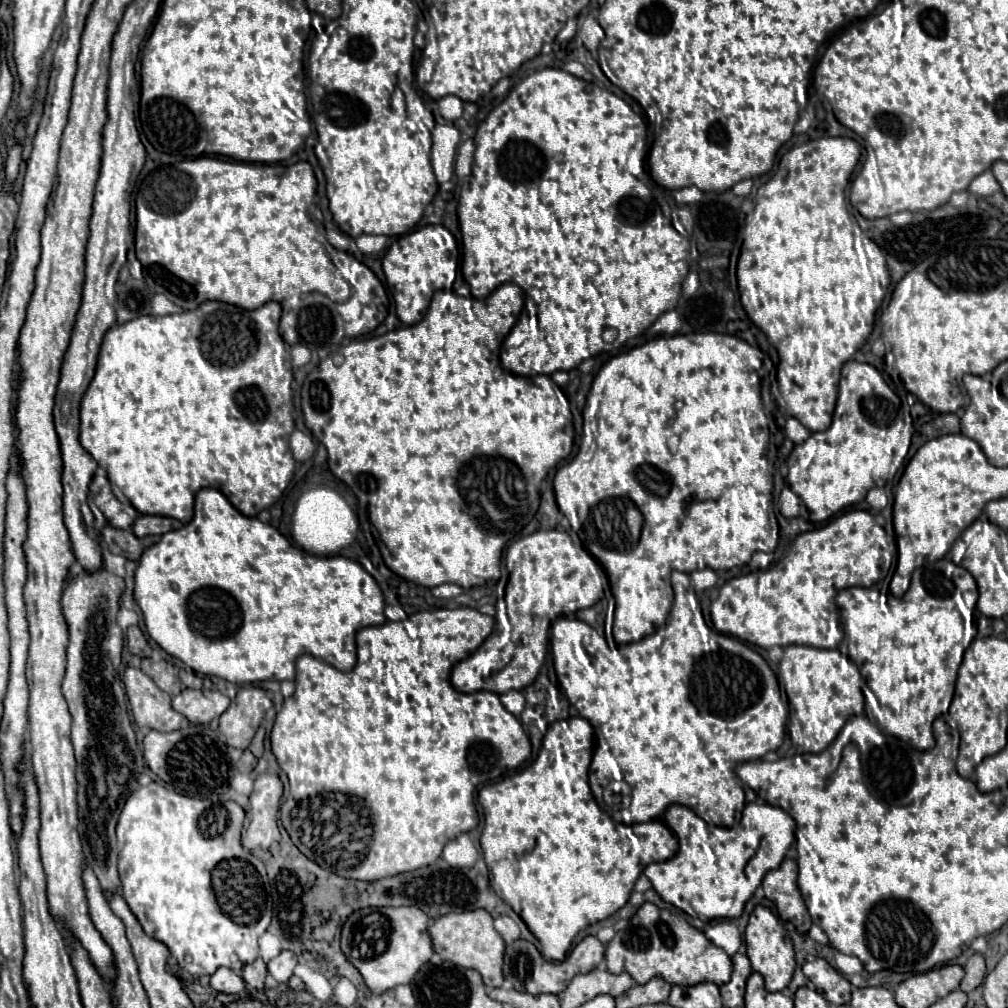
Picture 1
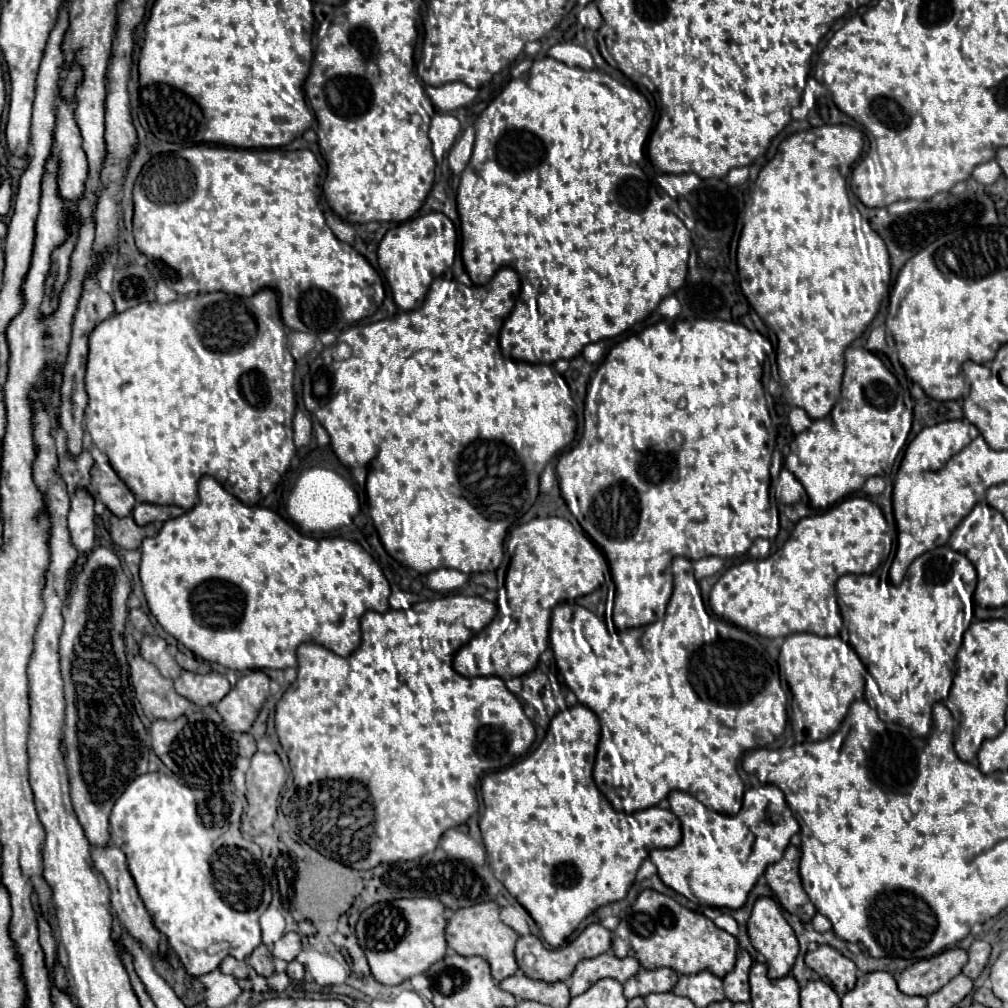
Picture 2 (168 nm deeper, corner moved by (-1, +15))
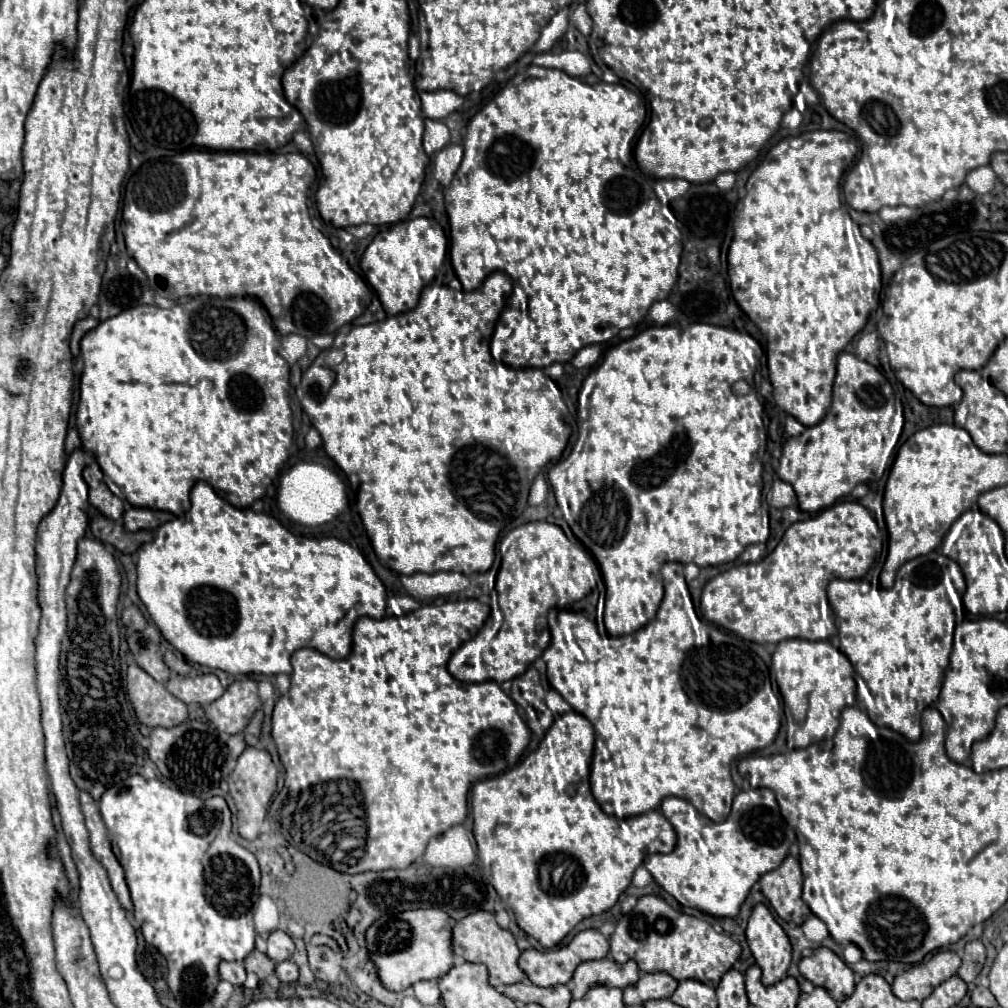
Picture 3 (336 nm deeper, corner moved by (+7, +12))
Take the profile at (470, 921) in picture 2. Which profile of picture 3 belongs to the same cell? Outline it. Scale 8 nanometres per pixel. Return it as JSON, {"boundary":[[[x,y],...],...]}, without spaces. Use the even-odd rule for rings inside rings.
{"boundary":[[[475,911],[463,919],[459,919],[453,927],[453,937],[451,937],[451,949],[457,957],[471,961],[471,963],[483,963],[489,969],[489,983],[495,989],[501,989],[511,983],[519,983],[525,979],[525,973],[519,969],[517,959],[519,959],[519,949],[515,945],[515,937],[511,931],[505,931],[497,925],[495,915],[489,911]]]}

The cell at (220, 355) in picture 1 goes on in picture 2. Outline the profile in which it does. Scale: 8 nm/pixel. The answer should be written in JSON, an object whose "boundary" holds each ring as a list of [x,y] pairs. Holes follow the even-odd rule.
{"boundary":[[[261,290],[251,298],[239,298],[225,292],[211,292],[211,294],[197,294],[193,302],[171,302],[171,304],[157,304],[157,302],[141,302],[135,308],[129,308],[123,314],[113,314],[111,318],[103,320],[95,326],[95,330],[88,336],[89,352],[87,356],[87,394],[89,406],[85,410],[85,430],[91,434],[95,446],[109,458],[113,470],[119,478],[131,488],[135,494],[135,504],[149,502],[149,504],[173,504],[181,506],[183,510],[191,510],[199,496],[197,496],[197,482],[201,476],[217,478],[223,488],[239,498],[243,504],[255,506],[279,484],[281,476],[287,472],[293,456],[293,414],[295,414],[295,394],[293,386],[293,370],[295,360],[291,360],[291,352],[287,346],[287,332],[281,322],[279,314],[279,300],[273,290]]]}

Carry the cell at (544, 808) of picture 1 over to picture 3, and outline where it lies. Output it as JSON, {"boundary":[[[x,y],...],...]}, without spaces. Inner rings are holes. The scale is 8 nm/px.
{"boundary":[[[567,711],[553,721],[539,747],[519,765],[497,777],[481,779],[471,789],[473,835],[483,871],[515,913],[517,925],[547,949],[561,943],[581,919],[609,911],[647,853],[671,853],[675,847],[675,829],[661,811],[625,819],[603,813],[589,789],[593,741],[591,723],[577,711]]]}

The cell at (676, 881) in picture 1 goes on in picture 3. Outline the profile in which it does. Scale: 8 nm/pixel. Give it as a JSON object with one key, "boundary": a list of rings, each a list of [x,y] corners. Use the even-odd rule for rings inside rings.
{"boundary":[[[771,789],[737,793],[731,815],[723,823],[711,823],[679,797],[663,799],[661,811],[677,831],[677,845],[669,855],[647,855],[643,865],[681,905],[715,917],[737,917],[753,883],[763,873],[777,869],[795,841],[795,831],[781,817]]]}

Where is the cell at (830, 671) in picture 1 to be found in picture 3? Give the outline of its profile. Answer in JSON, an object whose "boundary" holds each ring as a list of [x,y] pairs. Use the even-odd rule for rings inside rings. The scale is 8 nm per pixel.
{"boundary":[[[785,639],[777,645],[777,651],[772,655],[770,679],[783,706],[788,749],[805,748],[835,735],[843,707],[849,707],[855,701],[853,675],[855,671],[849,659],[829,641]]]}

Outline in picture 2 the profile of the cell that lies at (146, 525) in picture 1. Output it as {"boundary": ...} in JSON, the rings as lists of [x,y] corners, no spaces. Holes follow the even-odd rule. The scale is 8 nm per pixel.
{"boundary":[[[137,504],[133,508],[133,520],[139,526],[145,526],[149,522],[167,522],[171,518],[169,506],[157,506],[157,504]]]}

